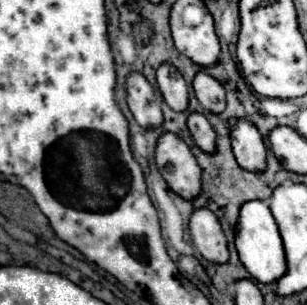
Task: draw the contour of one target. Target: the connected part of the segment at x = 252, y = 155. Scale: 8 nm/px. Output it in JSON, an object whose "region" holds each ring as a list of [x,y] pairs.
{"region":[[[237,119],[237,125],[231,129],[231,145],[233,145],[233,155],[237,163],[247,169],[247,171],[263,171],[265,169],[265,145],[263,137],[257,131],[257,127],[245,119]]]}

